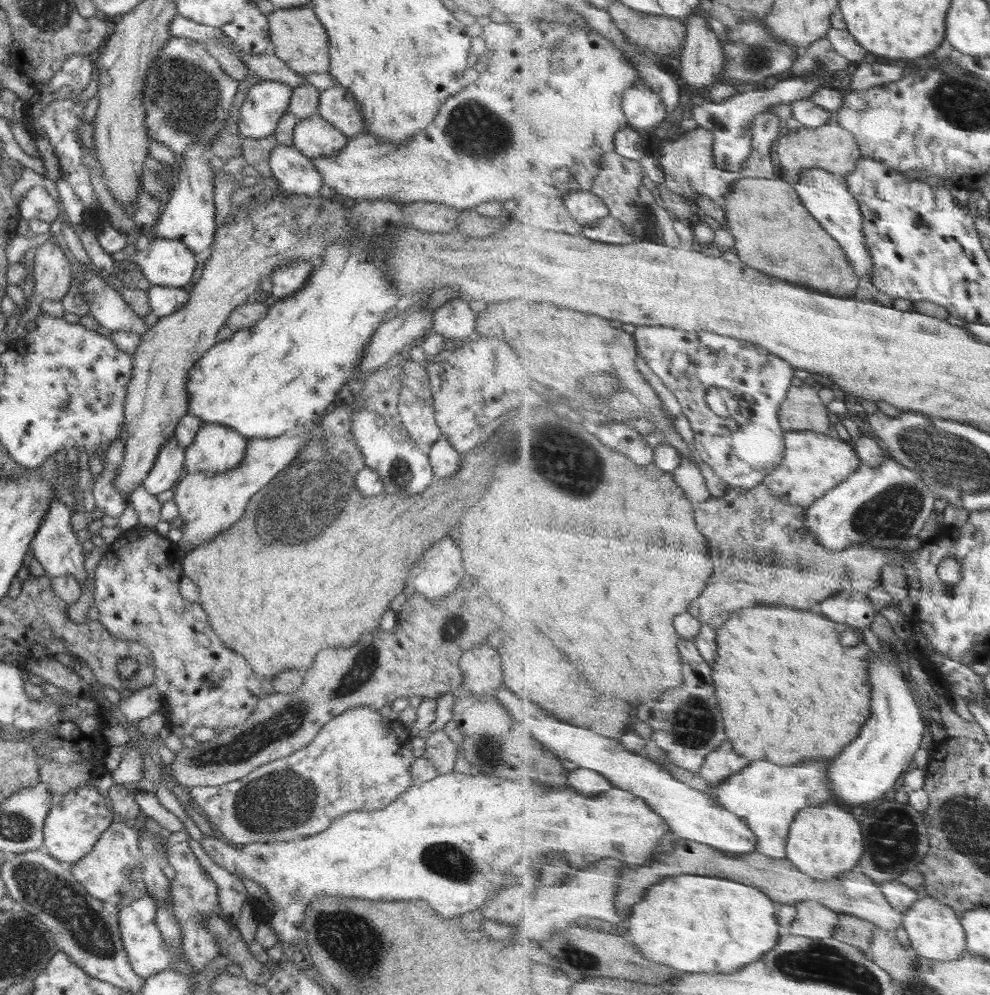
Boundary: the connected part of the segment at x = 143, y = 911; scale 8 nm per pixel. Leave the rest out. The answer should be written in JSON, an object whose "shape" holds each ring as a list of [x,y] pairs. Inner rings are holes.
{"shape":[[[147,893],[144,894],[144,897],[139,897],[122,906],[118,913],[119,932],[125,948],[126,958],[128,958],[132,970],[141,979],[174,968],[174,960],[172,960],[170,948],[166,946],[166,940],[162,938],[162,934],[160,934],[156,924],[157,912],[158,904]]]}

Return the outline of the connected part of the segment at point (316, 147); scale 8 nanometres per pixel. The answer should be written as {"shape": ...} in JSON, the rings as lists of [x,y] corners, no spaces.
{"shape":[[[318,113],[298,121],[293,131],[292,146],[310,158],[332,156],[346,144],[348,138]]]}

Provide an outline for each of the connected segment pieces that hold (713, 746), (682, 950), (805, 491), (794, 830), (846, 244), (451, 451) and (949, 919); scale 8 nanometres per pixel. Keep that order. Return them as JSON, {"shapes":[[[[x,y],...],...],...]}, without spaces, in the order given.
{"shapes":[[[[682,638],[679,643],[685,662],[684,685],[672,687],[657,701],[642,703],[637,721],[645,721],[652,729],[654,742],[675,761],[688,770],[700,772],[709,756],[728,740],[724,714],[716,696],[713,665],[702,657],[696,639]]],[[[681,874],[651,886],[633,907],[629,934],[648,960],[683,972],[730,974],[762,960],[781,942],[784,930],[778,920],[777,901],[754,886],[719,876]]],[[[787,431],[785,441],[787,449],[784,462],[766,477],[764,483],[779,498],[788,500],[794,506],[811,507],[862,468],[863,460],[855,444],[844,441],[834,433]]],[[[822,804],[800,812],[791,827],[788,856],[801,871],[818,880],[834,880],[844,877],[865,855],[862,826],[854,814],[846,812],[838,804]]],[[[810,169],[805,172],[803,180],[796,184],[806,208],[822,220],[822,226],[836,238],[836,241],[845,250],[845,254],[858,270],[865,284],[870,284],[874,276],[874,257],[869,248],[869,241],[865,233],[866,219],[862,212],[861,201],[850,190],[846,176],[833,174],[823,169]]],[[[446,438],[436,440],[427,455],[439,484],[443,483],[442,480],[450,480],[462,466],[462,454]]],[[[927,896],[920,899],[905,913],[903,924],[909,933],[911,948],[919,956],[940,961],[954,961],[960,960],[966,952],[969,952],[969,937],[963,924],[963,918],[958,916],[958,912],[950,904],[944,904],[938,898]]]]}

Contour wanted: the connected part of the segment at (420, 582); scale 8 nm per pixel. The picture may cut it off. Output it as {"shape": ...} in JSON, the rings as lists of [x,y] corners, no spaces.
{"shape":[[[444,536],[420,555],[410,570],[409,590],[434,601],[453,594],[464,578],[460,548]]]}

